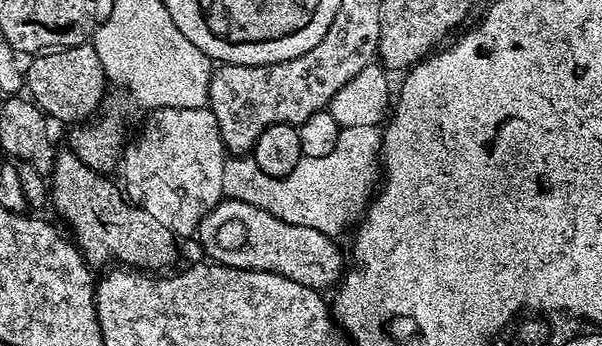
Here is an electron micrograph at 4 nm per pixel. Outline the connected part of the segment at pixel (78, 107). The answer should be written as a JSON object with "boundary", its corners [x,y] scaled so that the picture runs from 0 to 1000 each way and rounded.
{"boundary":[[[146,121],[120,139],[73,150],[60,159],[53,173],[58,176],[42,197],[42,254],[50,286],[56,289],[58,303],[86,350],[100,347],[101,355],[111,358],[110,364],[125,364],[133,353],[150,350],[173,309],[171,275],[176,272],[178,254],[181,257],[181,234],[168,191],[168,168],[161,168],[156,124]]]}

